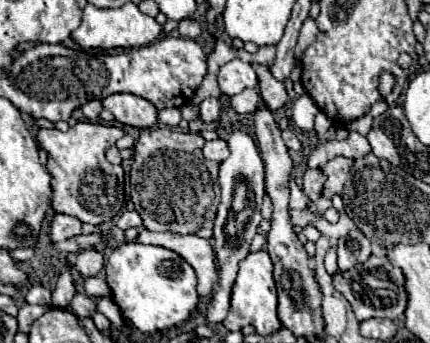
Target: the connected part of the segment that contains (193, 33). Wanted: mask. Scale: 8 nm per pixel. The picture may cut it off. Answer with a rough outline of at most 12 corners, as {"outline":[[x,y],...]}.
{"outline":[[186,18],[178,22],[182,38],[196,38],[200,24]]}

